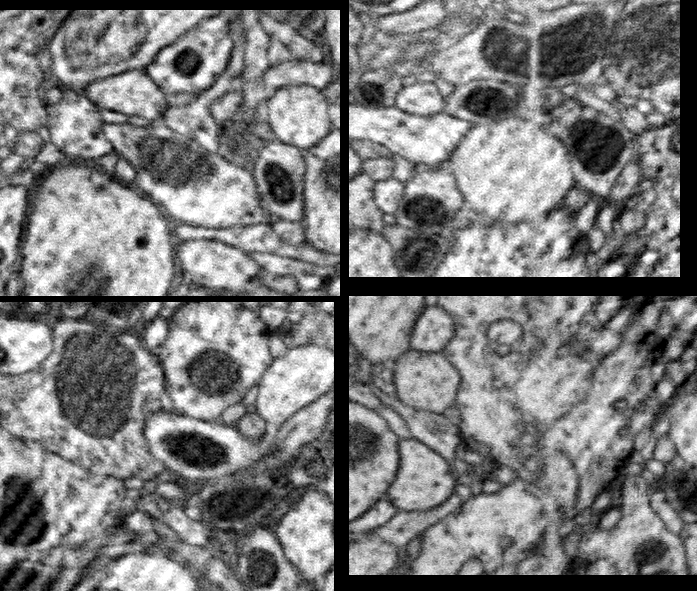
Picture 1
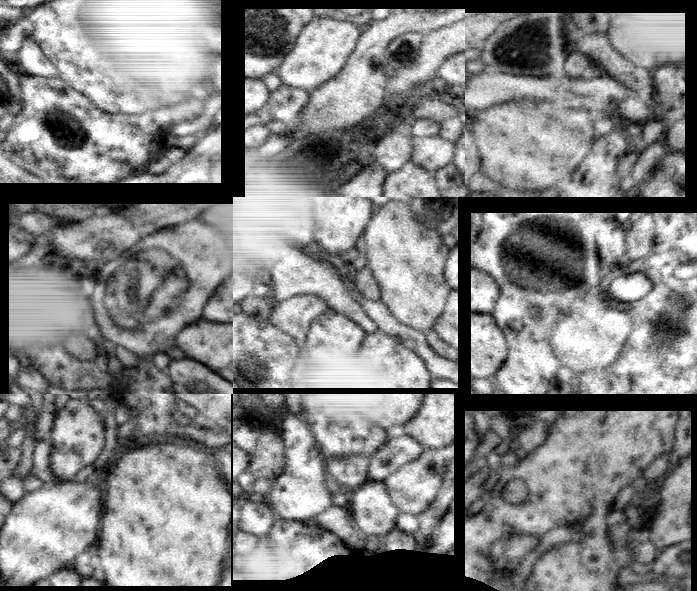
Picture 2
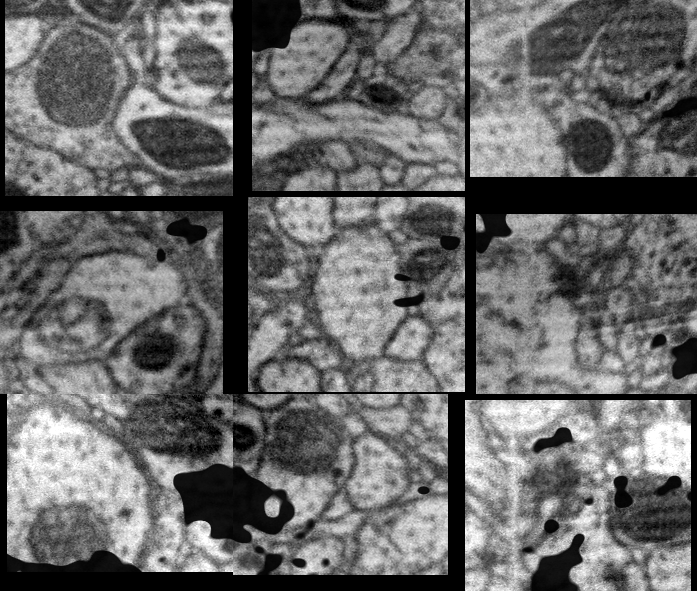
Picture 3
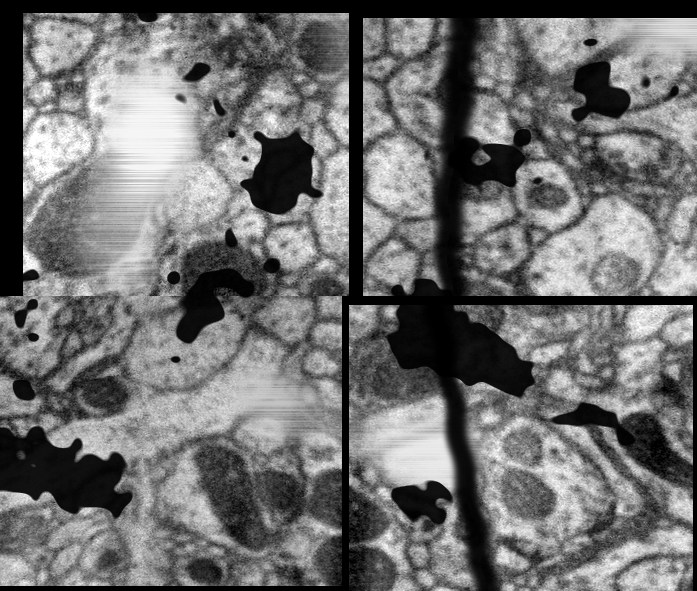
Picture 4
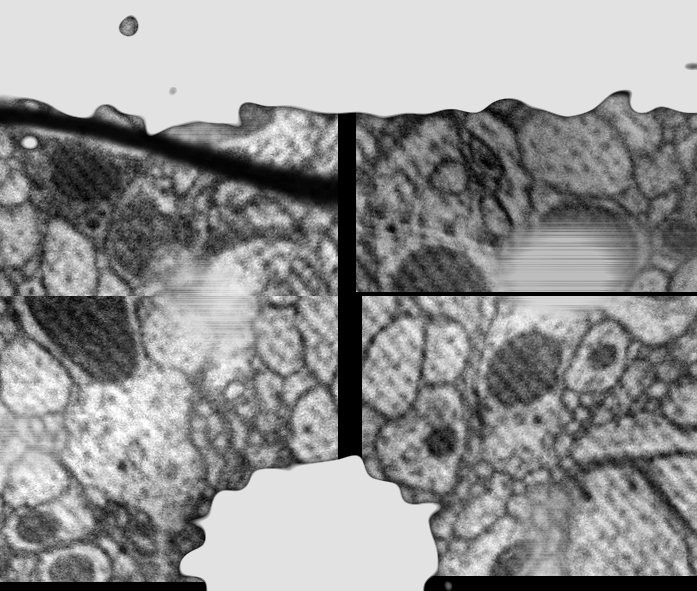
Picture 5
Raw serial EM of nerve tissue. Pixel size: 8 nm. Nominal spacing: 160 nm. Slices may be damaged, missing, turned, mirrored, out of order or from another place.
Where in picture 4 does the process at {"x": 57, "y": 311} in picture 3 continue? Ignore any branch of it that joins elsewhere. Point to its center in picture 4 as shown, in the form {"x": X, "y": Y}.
{"x": 601, "y": 260}

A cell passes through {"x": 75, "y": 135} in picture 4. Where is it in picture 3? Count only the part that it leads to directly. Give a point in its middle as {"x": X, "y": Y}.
{"x": 676, "y": 448}

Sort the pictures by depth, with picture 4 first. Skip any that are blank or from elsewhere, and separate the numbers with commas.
4, 5, 2, 1, 3

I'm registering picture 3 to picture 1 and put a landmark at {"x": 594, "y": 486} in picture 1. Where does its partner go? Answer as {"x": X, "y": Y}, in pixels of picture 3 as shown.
{"x": 555, "y": 504}

